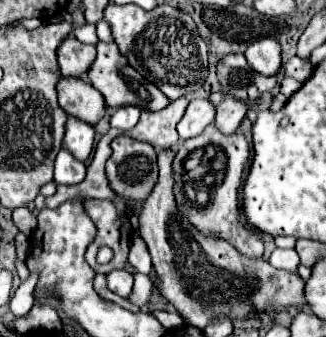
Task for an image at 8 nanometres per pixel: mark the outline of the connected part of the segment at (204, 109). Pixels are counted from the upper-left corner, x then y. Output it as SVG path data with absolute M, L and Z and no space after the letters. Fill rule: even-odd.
M191 100L185 110L185 116L177 124L179 138L187 140L199 136L213 120L215 120L215 110L209 100Z

